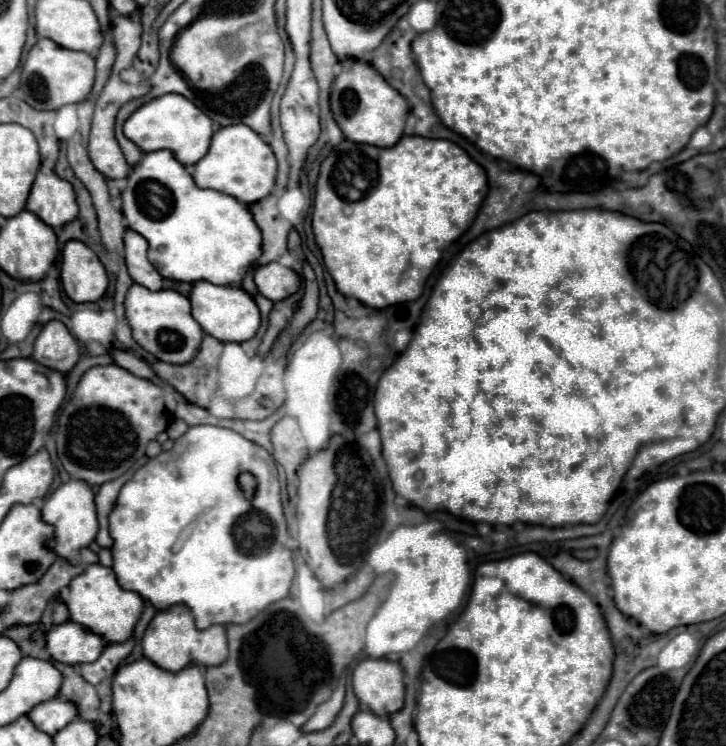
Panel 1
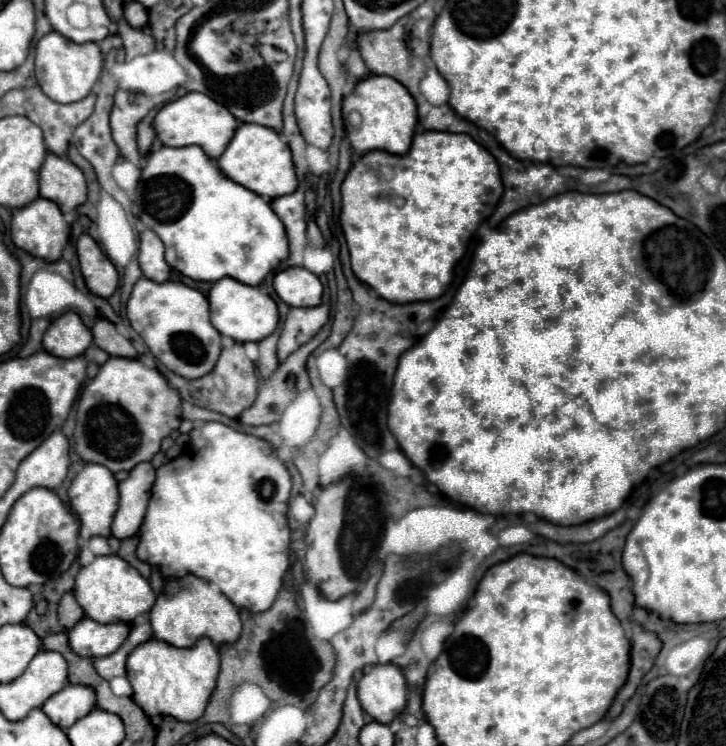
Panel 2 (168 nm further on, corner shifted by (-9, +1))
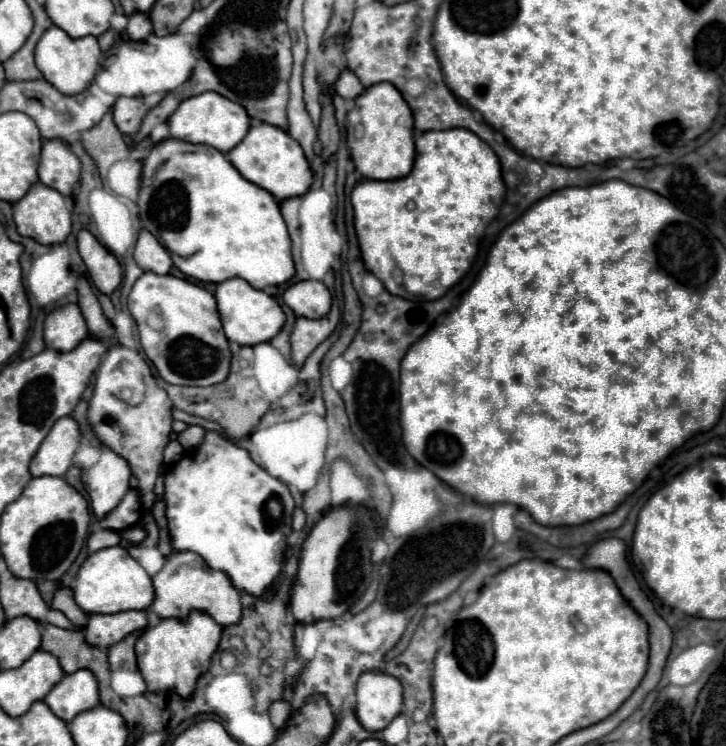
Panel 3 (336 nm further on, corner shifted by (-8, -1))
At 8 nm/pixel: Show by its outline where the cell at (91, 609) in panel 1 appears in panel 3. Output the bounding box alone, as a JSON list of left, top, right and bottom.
[74,546,154,614]

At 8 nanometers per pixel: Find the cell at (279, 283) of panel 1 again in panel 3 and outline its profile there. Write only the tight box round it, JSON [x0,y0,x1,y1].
[284,280,332,318]

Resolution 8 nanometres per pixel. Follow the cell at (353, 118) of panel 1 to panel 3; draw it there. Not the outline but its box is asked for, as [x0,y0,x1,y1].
[346,82,414,180]

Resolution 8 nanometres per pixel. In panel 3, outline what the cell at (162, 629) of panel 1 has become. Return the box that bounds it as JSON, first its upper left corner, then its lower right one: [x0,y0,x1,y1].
[150,550,242,626]

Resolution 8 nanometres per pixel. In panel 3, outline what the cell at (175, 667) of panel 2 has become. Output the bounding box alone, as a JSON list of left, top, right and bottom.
[136,610,222,698]

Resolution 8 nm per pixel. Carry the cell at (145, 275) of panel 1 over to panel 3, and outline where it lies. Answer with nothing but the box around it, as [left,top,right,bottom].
[134,230,172,274]

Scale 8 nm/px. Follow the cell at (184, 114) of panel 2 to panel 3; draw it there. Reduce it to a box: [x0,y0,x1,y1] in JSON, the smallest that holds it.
[168,92,250,152]

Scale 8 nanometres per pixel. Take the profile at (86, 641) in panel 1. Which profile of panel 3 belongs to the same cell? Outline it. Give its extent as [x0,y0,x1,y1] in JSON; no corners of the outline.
[84,610,148,648]

